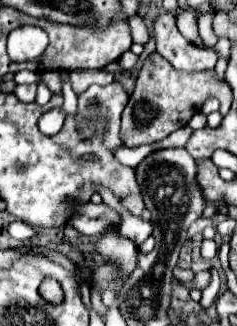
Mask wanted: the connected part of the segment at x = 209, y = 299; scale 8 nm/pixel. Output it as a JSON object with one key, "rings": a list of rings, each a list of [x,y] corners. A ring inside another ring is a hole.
{"rings":[[[214,267],[209,269],[211,272],[211,280],[207,287],[201,289],[202,297],[200,300],[200,305],[203,308],[209,308],[214,304],[217,294],[220,290],[221,280],[217,270]]]}

